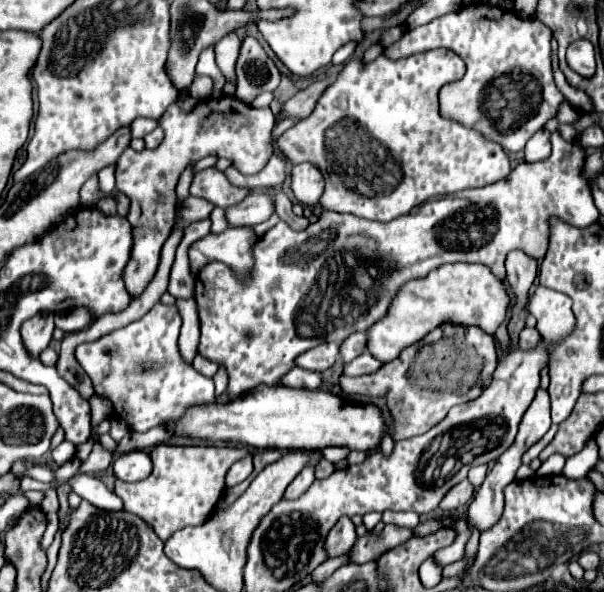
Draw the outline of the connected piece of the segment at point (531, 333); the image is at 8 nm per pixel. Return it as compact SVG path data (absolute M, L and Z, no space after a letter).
M525 328L519 338L521 338L521 348L529 348L529 350L539 346L539 342L543 340L543 338L539 338L537 328Z

